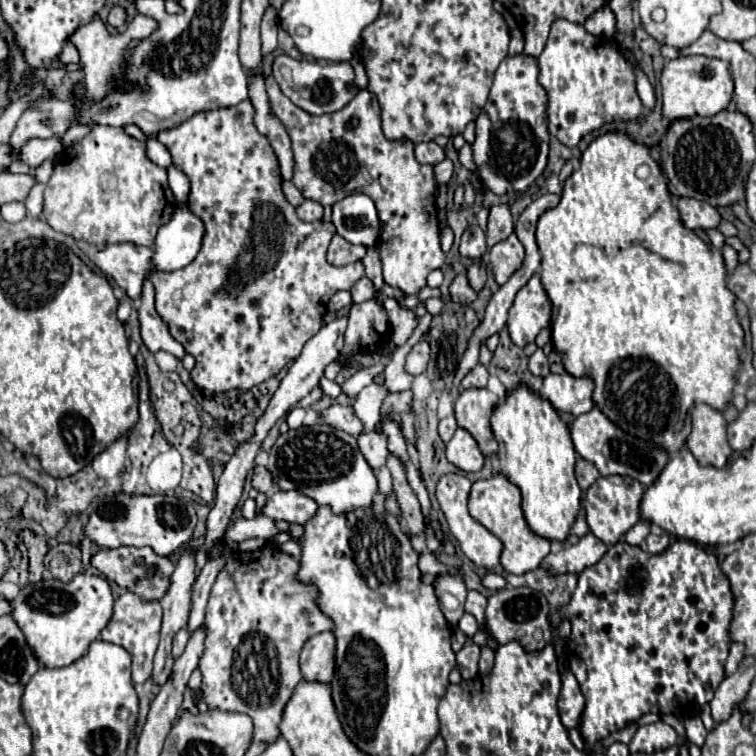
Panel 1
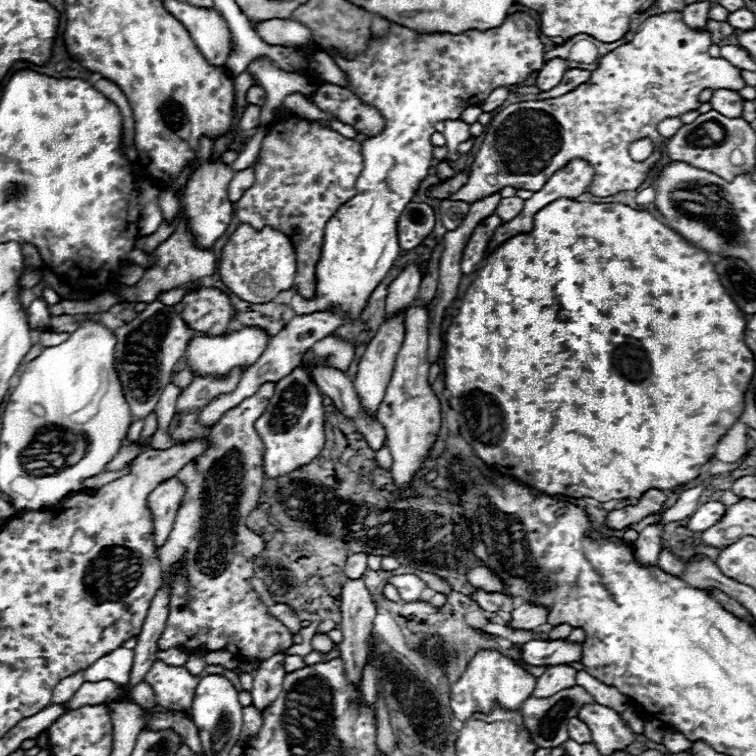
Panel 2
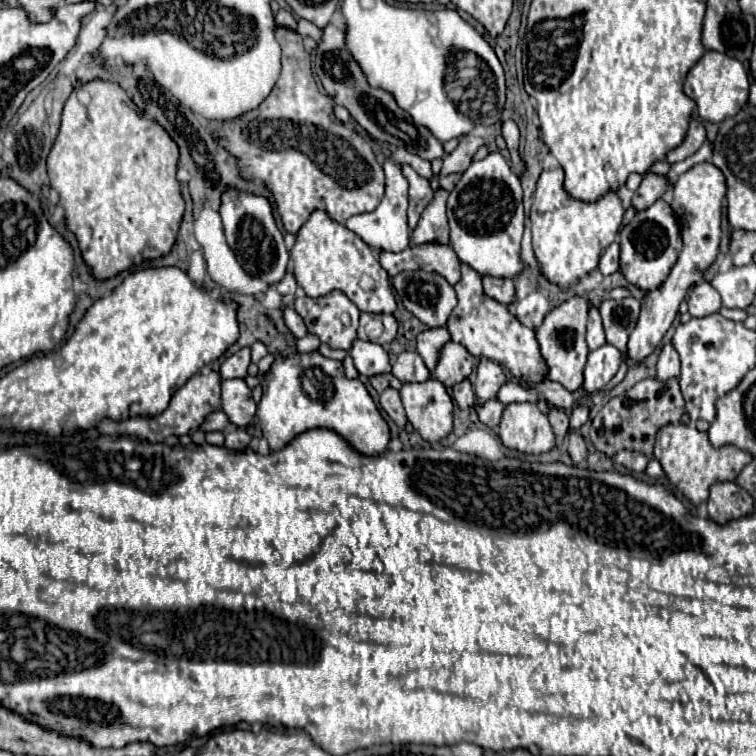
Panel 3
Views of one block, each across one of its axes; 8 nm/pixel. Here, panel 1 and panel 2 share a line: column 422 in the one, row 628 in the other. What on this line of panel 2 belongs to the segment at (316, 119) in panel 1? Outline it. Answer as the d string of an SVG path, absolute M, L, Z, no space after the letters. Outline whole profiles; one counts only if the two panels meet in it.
M266 382L264 386L260 386L260 390L256 392L256 394L252 394L252 396L248 396L244 402L240 402L240 406L234 406L232 410L228 410L222 418L220 418L220 422L216 424L216 426L212 426L210 428L210 448L202 454L202 456L196 456L192 462L188 462L176 476L186 484L186 496L184 496L184 500L180 502L180 508L178 508L178 514L176 514L176 520L174 520L174 528L172 528L172 532L170 532L170 536L168 536L168 540L166 540L166 544L164 546L160 546L158 548L158 558L160 558L160 562L162 562L162 578L166 580L166 576L172 572L172 564L178 564L178 572L174 574L174 578L172 578L172 598L170 598L170 614L168 614L168 620L166 620L166 628L164 628L164 632L162 632L162 636L160 636L160 640L158 640L158 648L182 648L182 650L196 650L196 648L206 648L206 650L228 650L228 652L232 652L234 656L238 656L238 658L260 658L260 660L266 660L266 658L270 658L276 650L286 650L286 648L290 648L294 642L292 642L292 634L288 632L288 628L280 622L280 620L276 620L274 616L270 616L268 612L266 612L266 606L258 600L258 594L252 590L252 586L250 586L250 578L252 578L252 574L254 574L254 558L256 558L256 554L260 554L262 550L264 550L264 540L258 536L258 534L254 534L252 530L248 530L246 528L246 516L250 514L250 510L252 508L256 508L256 504L258 504L258 498L260 498L260 490L262 490L262 484L264 484L264 444L260 442L260 436L256 434L256 428L254 428L254 422L256 422L256 418L260 418L260 414L266 410L266 406L268 406L268 402L270 402L270 398L272 398L272 394L274 394L274 390L276 390L276 384L274 382Z

